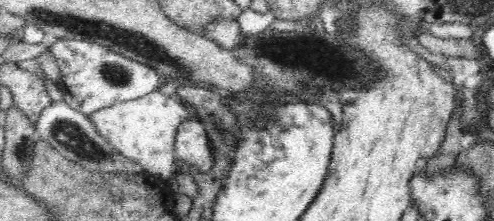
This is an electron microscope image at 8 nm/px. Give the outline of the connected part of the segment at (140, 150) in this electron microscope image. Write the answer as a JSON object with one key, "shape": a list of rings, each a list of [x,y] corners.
{"shape":[[[156,90],[138,99],[98,109],[89,118],[95,131],[107,139],[115,151],[141,165],[144,172],[168,181],[173,176],[176,161],[175,137],[181,123],[193,117],[191,108],[179,96],[168,96]]]}

